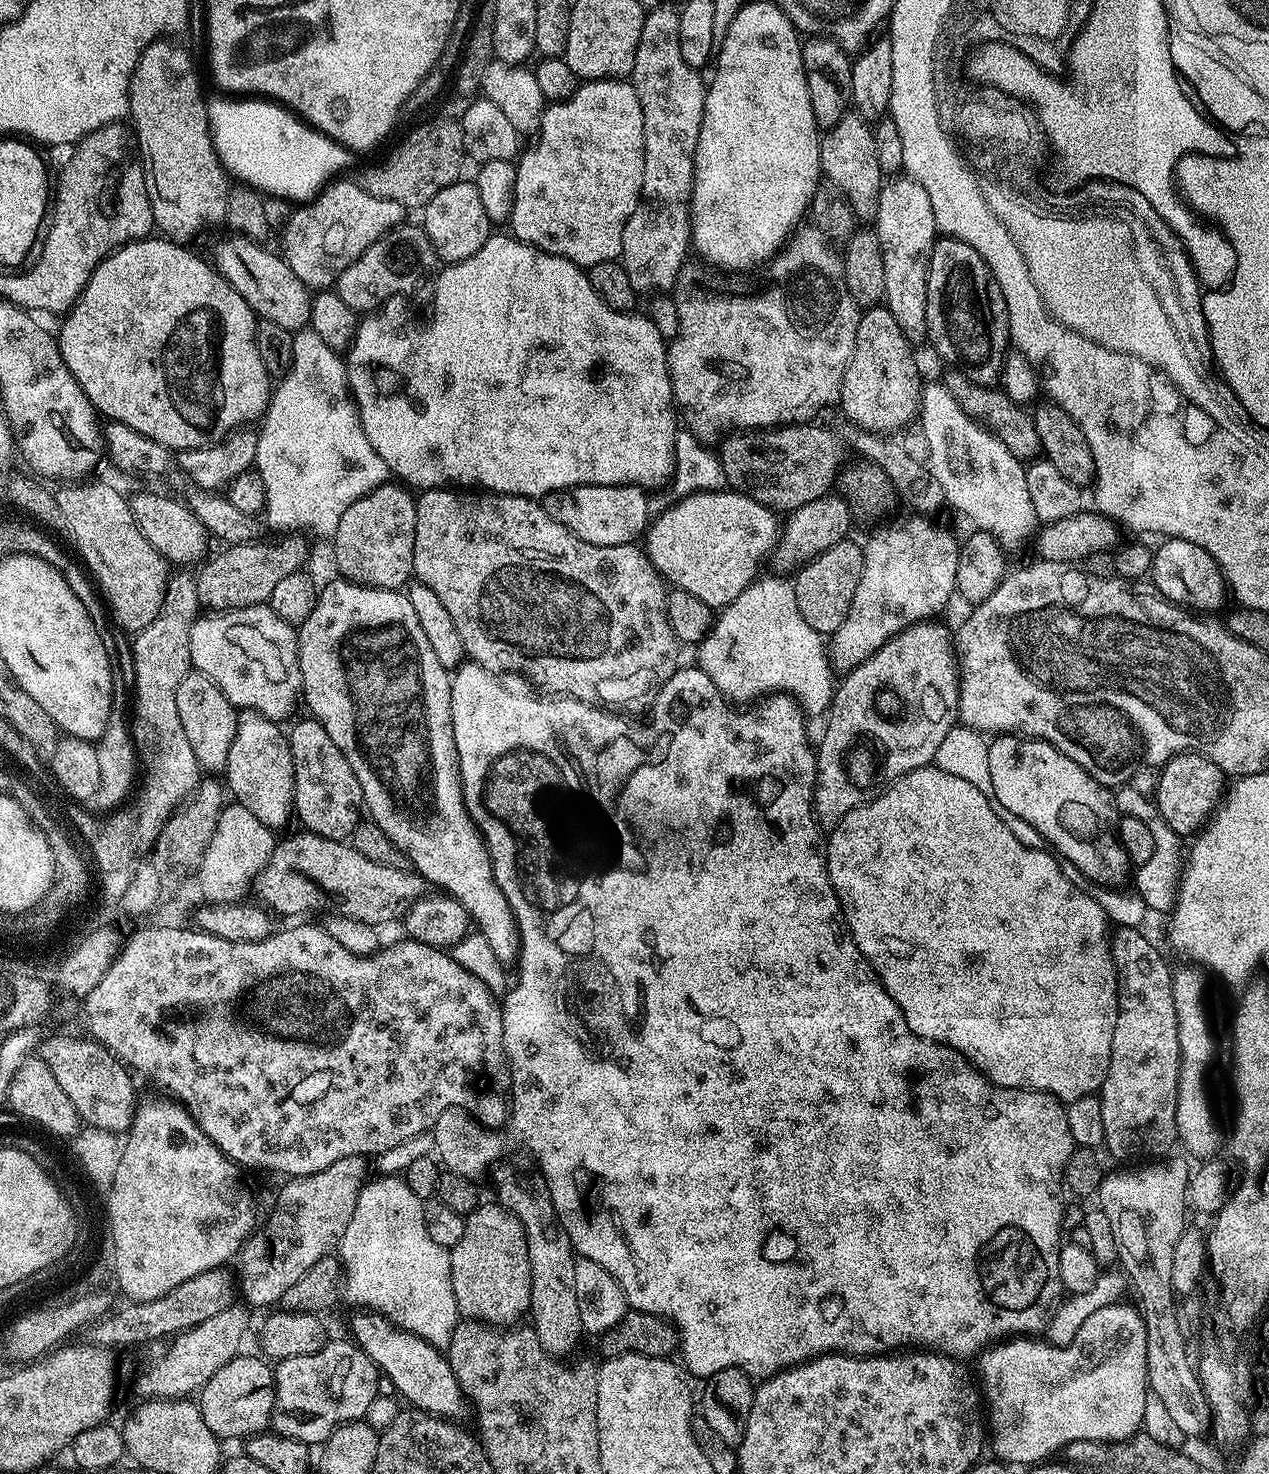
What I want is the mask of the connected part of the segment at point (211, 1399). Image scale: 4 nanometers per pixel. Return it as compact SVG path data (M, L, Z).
M244 1355L233 1356L198 1393L200 1413L206 1426L210 1426L212 1433L224 1442L239 1441L269 1431L272 1412L276 1409L276 1373L273 1365L259 1355Z

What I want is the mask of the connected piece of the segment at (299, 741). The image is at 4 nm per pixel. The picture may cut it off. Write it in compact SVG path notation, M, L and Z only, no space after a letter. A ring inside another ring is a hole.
M305 718L305 720L298 721L293 726L292 732L290 728L287 738L290 754L294 758L294 798L292 802L295 819L297 821L300 819L304 823L301 825L316 836L347 841L351 837L352 831L360 825L366 812L362 786L358 786L358 774L354 774L354 766L350 766L350 762L346 762L346 754L342 754L342 750L338 750L338 746L334 746L330 734L326 734L324 727L314 719Z

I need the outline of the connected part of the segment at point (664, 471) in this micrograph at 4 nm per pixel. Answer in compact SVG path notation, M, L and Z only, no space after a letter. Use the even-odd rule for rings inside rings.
M493 234L489 236L486 246L482 246L482 250L478 250L478 254L470 254L470 258L466 258L462 262L441 267L439 272L435 277L435 280L437 279L436 289L432 292L432 313L429 314L428 320L419 320L416 317L415 310L407 304L407 299L404 296L391 296L385 304L381 304L379 308L367 313L357 323L356 333L351 344L346 349L348 386L352 398L356 402L356 408L360 411L362 430L366 430L366 438L370 438L370 446L374 446L378 458L382 458L382 462L386 462L389 473L397 481L403 482L412 490L459 486L464 490L483 490L485 493L499 492L502 496L530 496L533 498L543 498L549 496L551 492L560 492L564 488L580 488L583 484L593 484L594 486L637 484L639 488L645 490L660 490L658 488L662 487L663 484L665 487L669 483L675 468L675 438L678 431L678 425L676 425L676 420L678 424L678 412L674 407L672 383L668 373L668 344L664 336L658 334L658 326L654 326L652 319L647 315L636 316L637 314L619 312L610 306L606 306L606 302L602 302L602 298L598 298L596 291L590 286L587 271L581 268L579 264L570 262L561 256L548 256L537 248L521 243L511 234L505 234L505 236Z

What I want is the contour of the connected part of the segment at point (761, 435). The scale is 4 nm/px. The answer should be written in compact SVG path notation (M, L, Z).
M816 422L733 431L719 441L718 449L727 487L754 498L777 514L791 514L806 506L806 502L814 502L814 498L833 491L842 461L841 445L833 433L832 436Z

